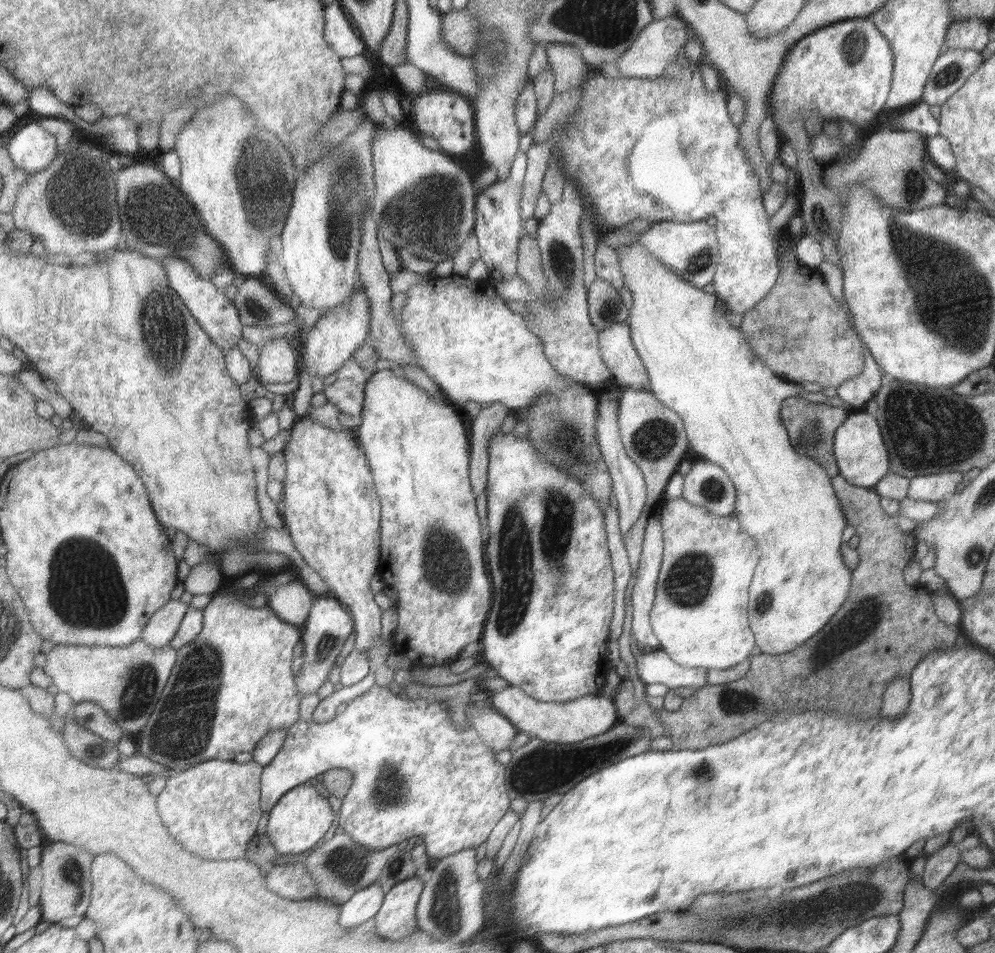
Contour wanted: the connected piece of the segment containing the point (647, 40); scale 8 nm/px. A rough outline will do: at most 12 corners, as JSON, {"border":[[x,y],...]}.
{"border":[[678,16],[654,19],[616,65],[622,81],[661,76],[692,34]]}

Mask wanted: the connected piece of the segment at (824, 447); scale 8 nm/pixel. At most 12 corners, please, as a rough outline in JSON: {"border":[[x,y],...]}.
{"border":[[786,398],[781,420],[793,448],[839,476],[835,433],[842,407]]}

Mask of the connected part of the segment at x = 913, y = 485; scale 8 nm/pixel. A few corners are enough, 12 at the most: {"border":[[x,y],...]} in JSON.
{"border":[[954,471],[916,476],[907,496],[940,502],[952,498],[963,474]]}

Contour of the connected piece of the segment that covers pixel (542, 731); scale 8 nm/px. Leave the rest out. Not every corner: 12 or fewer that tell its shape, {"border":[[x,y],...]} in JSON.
{"border":[[512,686],[496,710],[530,738],[576,744],[620,722],[601,693],[544,702]]}

